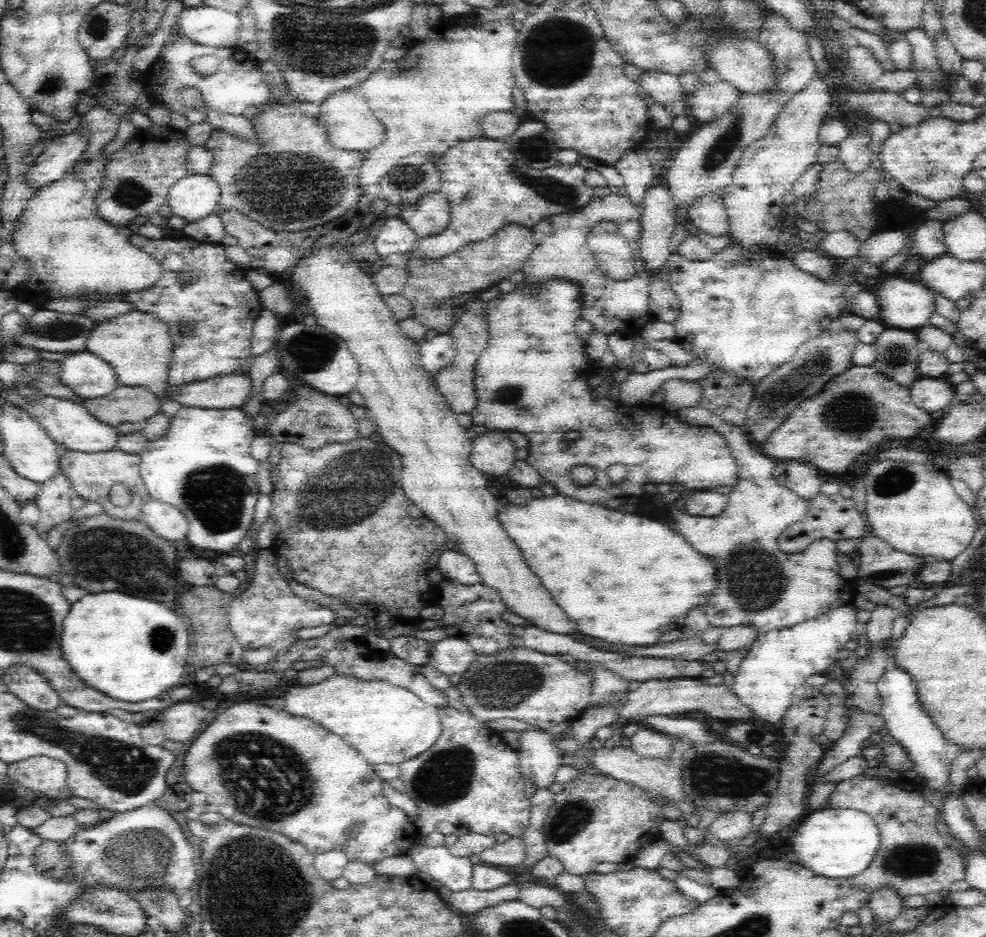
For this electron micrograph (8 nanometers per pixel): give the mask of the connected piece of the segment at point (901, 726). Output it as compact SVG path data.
M891 661L891 665L877 682L877 689L882 701L879 713L884 717L884 726L893 742L900 743L908 753L912 760L912 770L921 777L921 786L927 785L933 790L948 789L950 764L960 753L960 749L952 747L932 719L922 710L910 675Z

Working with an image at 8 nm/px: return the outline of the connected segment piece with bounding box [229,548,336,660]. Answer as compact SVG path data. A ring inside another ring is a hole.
M260 549L255 562L256 571L250 584L235 594L229 608L230 628L246 651L270 647L273 659L285 654L300 642L296 630L316 628L322 624L333 624L336 613L324 605L304 599L291 590L290 582L278 575L274 563L276 556L269 549Z

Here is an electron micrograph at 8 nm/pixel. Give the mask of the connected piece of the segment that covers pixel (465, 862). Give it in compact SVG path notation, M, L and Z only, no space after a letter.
M414 843L408 854L412 857L417 872L426 872L448 887L451 892L472 889L473 864L468 856L454 856L446 845L426 847Z

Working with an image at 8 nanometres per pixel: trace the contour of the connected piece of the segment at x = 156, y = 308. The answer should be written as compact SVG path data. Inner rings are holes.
M136 233L129 239L136 248L153 256L162 269L156 284L138 292L124 293L123 301L131 302L136 311L152 315L169 326L173 342L167 376L169 385L181 387L241 370L250 356L252 328L264 310L258 291L245 277L244 268L229 259L222 244L205 243L185 235L152 240Z

